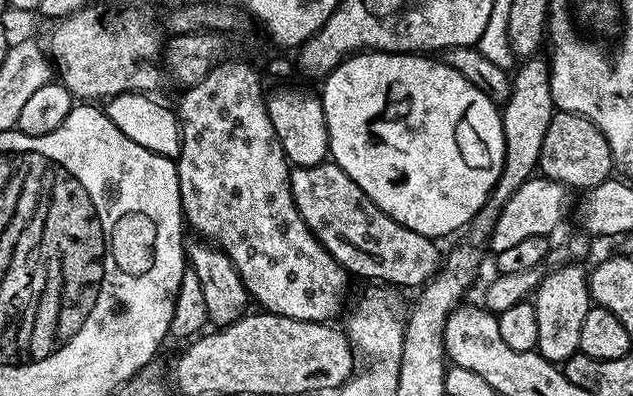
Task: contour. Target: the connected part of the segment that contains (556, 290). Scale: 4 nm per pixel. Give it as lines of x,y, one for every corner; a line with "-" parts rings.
568,262
558,266
553,273
545,273
540,278
533,294
533,304
537,311
537,343
535,349
547,361
562,363
579,352
581,328
585,315
592,308
589,275
578,262

